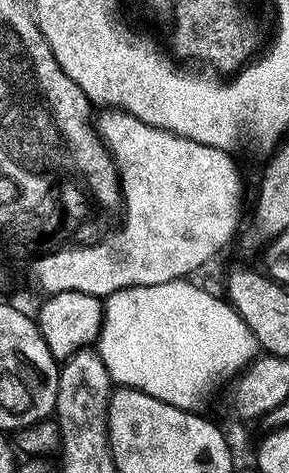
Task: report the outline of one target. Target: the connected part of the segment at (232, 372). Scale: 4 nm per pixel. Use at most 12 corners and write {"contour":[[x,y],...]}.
{"contour":[[191,280],[103,307],[112,383],[182,410],[257,357],[230,302]]}

